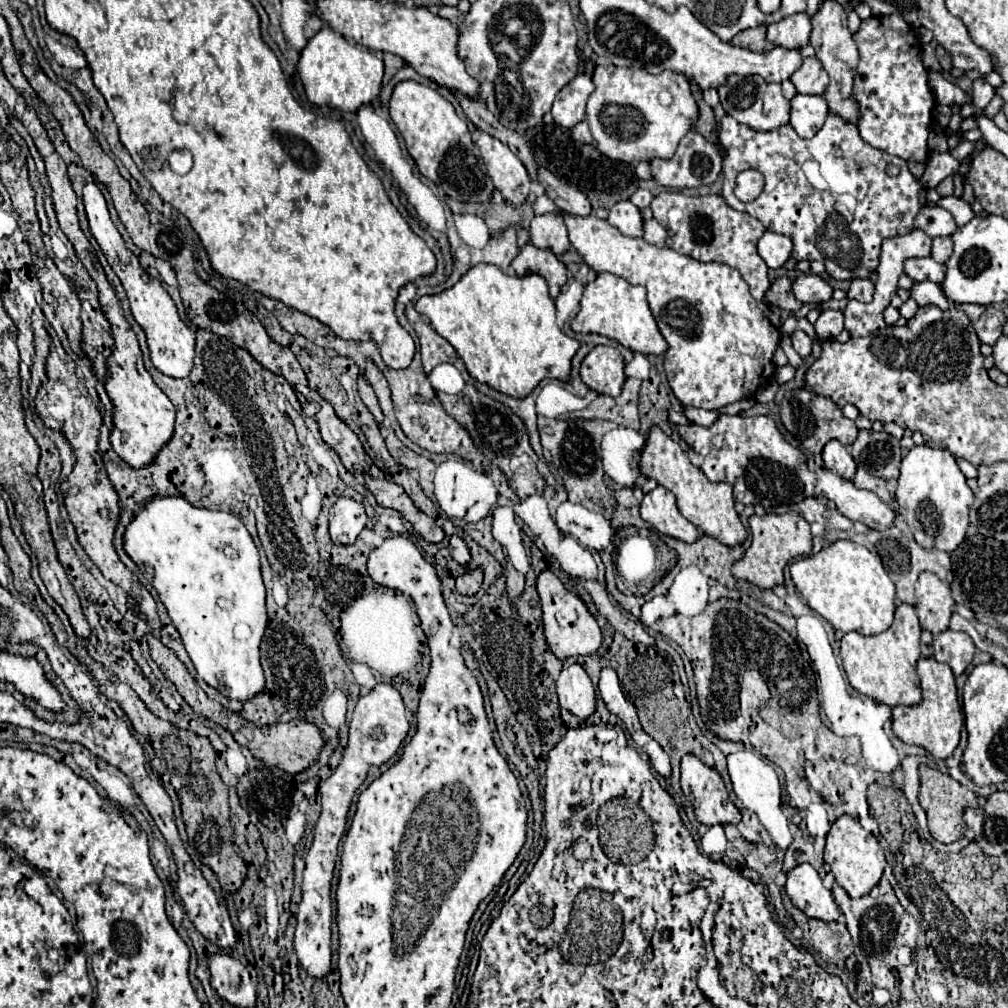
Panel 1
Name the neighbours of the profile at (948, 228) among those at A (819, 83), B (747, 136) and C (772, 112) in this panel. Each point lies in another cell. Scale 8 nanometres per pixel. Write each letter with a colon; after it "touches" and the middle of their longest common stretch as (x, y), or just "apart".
A: apart
B: touches (914, 217)
C: apart

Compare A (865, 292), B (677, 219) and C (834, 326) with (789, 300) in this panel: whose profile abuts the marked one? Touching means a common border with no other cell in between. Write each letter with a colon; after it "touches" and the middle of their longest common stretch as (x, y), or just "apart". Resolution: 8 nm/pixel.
A: apart
B: touches (767, 291)
C: apart

